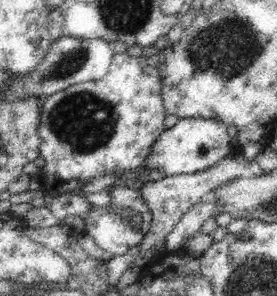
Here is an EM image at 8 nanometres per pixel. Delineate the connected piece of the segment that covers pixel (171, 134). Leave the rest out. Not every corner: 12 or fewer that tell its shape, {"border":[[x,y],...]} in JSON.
{"border":[[182,118],[139,168],[193,174],[234,151],[228,124]]}

